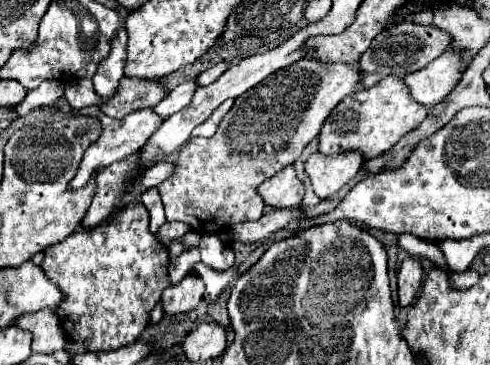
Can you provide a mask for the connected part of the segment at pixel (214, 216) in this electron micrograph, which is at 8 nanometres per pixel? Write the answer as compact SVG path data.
M300 59L290 67L272 73L262 83L236 97L232 109L220 121L218 131L208 139L206 137L188 139L180 149L178 159L174 161L174 173L158 185L166 209L166 219L182 221L190 225L190 229L196 233L220 233L224 231L224 227L230 227L234 223L258 221L262 217L264 203L256 187L268 177L282 171L284 167L292 165L300 157L302 149L320 133L322 123L330 115L330 111L346 95L352 95L358 89L358 81L360 81L358 65L354 67L344 63L322 65L314 59Z

